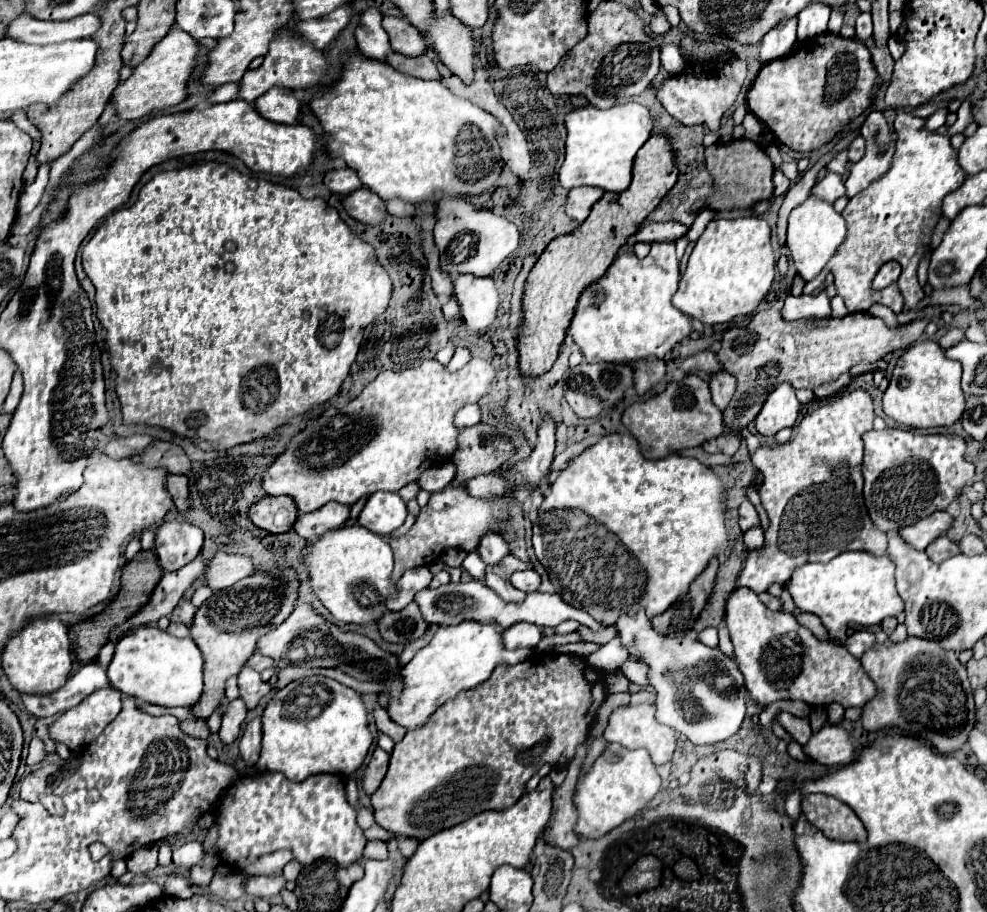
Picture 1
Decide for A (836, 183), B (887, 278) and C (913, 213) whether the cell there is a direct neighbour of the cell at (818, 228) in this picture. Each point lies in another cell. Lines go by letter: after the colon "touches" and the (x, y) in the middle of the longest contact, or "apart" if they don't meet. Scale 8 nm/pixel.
A: touches (822, 198)
B: apart
C: touches (842, 239)

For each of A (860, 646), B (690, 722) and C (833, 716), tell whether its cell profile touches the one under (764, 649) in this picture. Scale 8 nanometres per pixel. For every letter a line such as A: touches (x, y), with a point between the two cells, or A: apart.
A: touches (849, 652)
B: touches (742, 675)
C: touches (836, 702)

